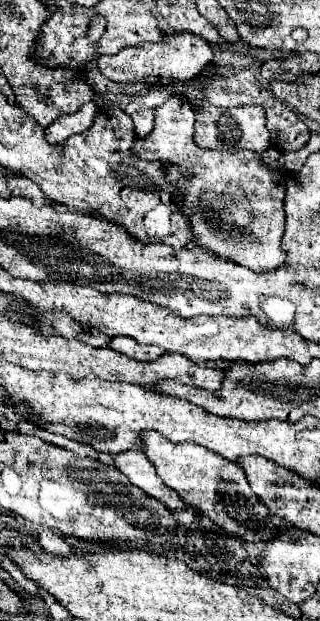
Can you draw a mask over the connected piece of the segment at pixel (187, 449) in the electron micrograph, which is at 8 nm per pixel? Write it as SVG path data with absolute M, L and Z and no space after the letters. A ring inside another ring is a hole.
M143 432L141 438L145 446L143 452L155 464L159 478L181 496L185 506L195 508L199 516L209 518L223 532L239 540L269 542L279 538L281 526L275 522L269 508L251 492L243 470L237 468L235 462L229 462L227 458L193 442L169 442L157 432Z

